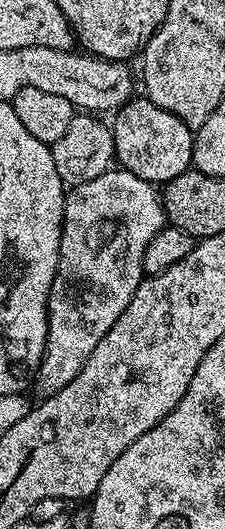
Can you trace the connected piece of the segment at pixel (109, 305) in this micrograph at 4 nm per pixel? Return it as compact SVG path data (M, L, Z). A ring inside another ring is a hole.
M110 168L103 176L95 176L95 180L87 180L87 184L79 184L66 193L59 264L49 293L47 344L35 379L35 390L41 396L59 392L59 388L71 384L71 380L79 376L83 364L87 364L87 356L95 352L95 344L99 344L99 340L107 336L111 324L123 316L123 308L131 304L142 278L146 277L143 252L147 252L147 244L151 244L166 225L165 206L158 187L120 168Z

